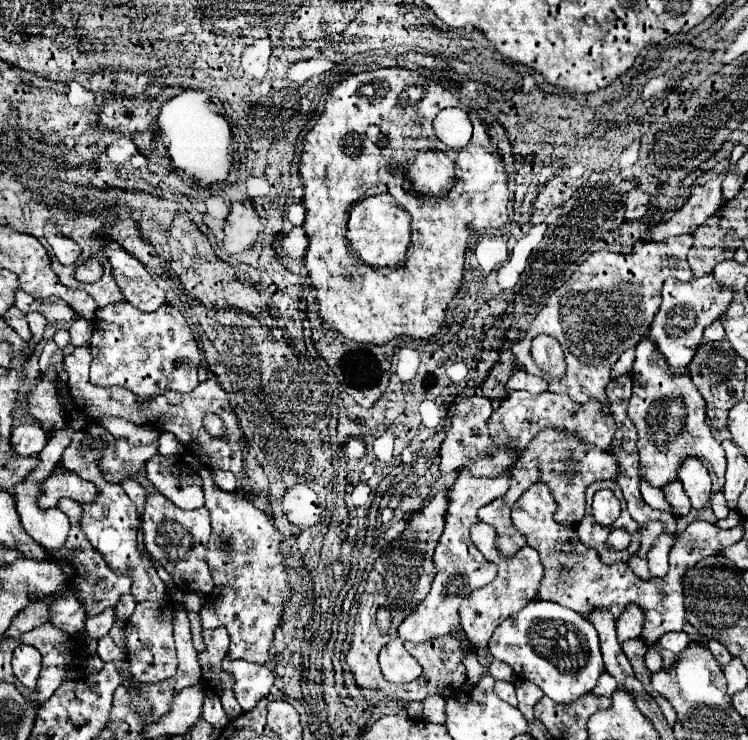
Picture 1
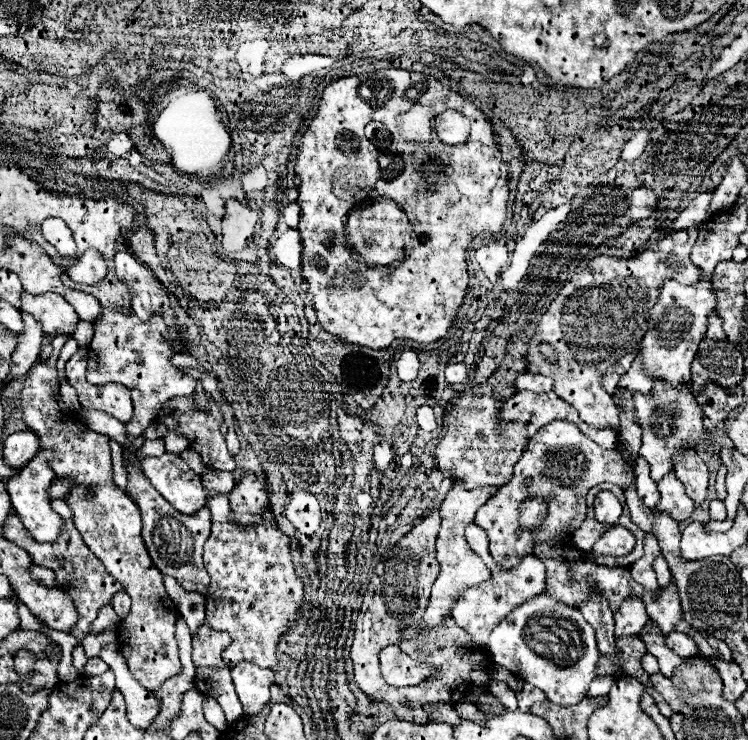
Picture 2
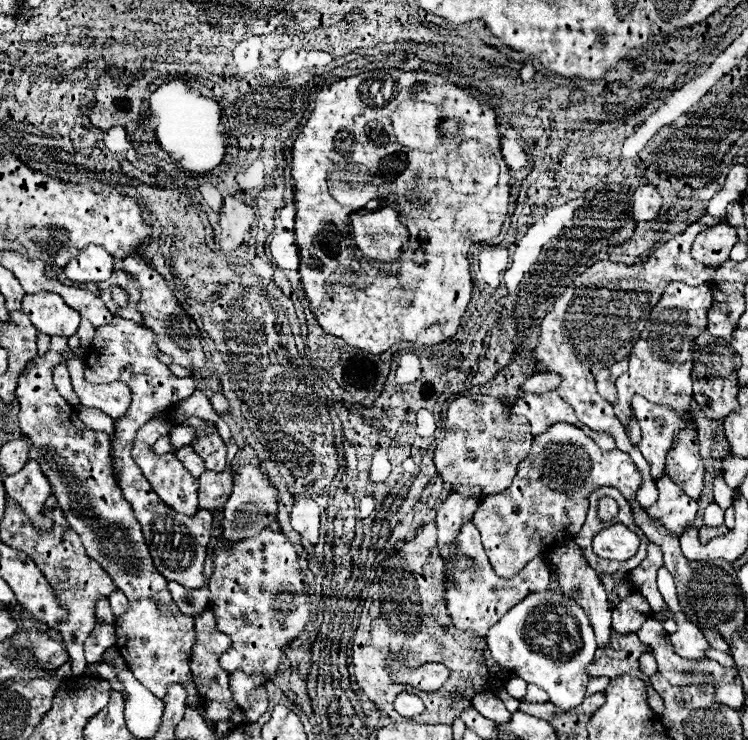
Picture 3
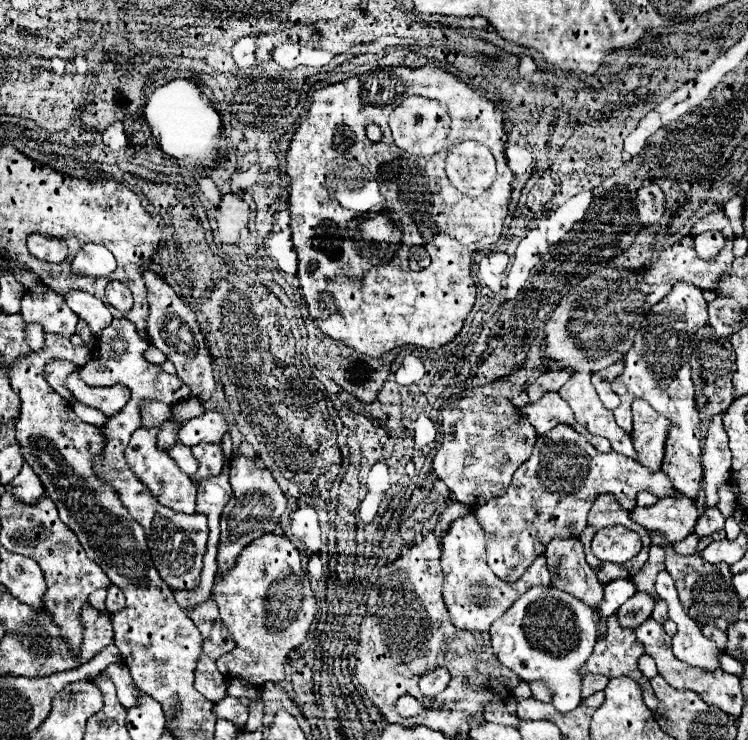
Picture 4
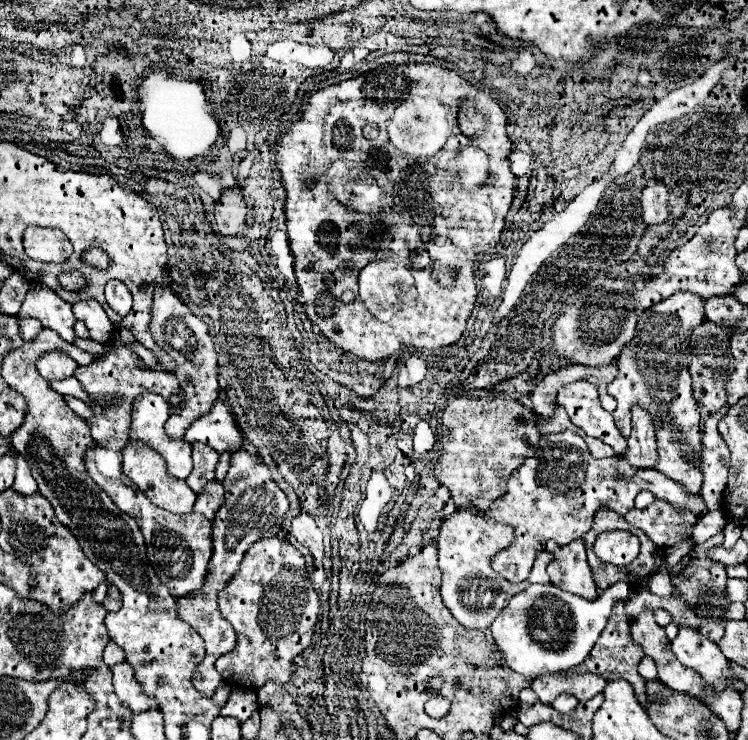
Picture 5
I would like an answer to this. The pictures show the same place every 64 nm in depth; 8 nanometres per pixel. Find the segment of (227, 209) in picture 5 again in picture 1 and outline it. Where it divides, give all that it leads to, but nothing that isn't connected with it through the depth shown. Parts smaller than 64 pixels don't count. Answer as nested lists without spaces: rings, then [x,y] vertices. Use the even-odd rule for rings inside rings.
[[[234,202],[224,226],[224,248],[228,254],[242,254],[254,245],[260,231],[260,218],[256,212],[240,202]]]

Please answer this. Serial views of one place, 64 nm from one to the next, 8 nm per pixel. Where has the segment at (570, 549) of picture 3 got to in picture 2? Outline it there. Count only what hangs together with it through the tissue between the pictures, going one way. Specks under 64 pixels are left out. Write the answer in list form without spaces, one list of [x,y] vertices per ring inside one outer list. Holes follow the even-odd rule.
[[[602,598],[588,600],[580,606],[580,612],[584,618],[594,626],[596,630],[596,640],[598,640],[598,650],[604,656],[618,658],[618,648],[616,648],[616,638],[614,638],[614,612]]]

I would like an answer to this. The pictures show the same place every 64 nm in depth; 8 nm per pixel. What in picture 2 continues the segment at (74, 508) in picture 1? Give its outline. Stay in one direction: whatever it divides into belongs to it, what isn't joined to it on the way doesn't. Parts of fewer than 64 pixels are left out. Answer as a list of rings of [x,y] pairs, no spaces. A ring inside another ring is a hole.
[[[60,500],[60,516],[64,518],[64,530],[62,530],[60,538],[56,542],[52,542],[52,544],[40,544],[40,542],[36,542],[26,532],[26,528],[22,526],[22,522],[20,522],[20,518],[18,518],[16,512],[10,514],[10,518],[8,518],[6,526],[4,526],[4,534],[6,534],[6,540],[10,540],[10,542],[18,544],[20,548],[24,548],[38,566],[52,566],[52,570],[56,570],[56,574],[60,574],[60,576],[56,576],[56,582],[60,582],[60,588],[74,600],[74,604],[78,608],[78,614],[80,614],[80,620],[76,624],[76,630],[72,630],[72,634],[78,640],[82,640],[86,634],[90,634],[90,624],[96,620],[98,610],[102,606],[110,604],[112,602],[112,596],[116,592],[122,592],[124,590],[124,584],[118,582],[116,578],[112,578],[106,572],[106,568],[102,566],[102,562],[94,554],[90,558],[90,550],[82,542],[80,532],[74,528],[70,506],[64,500]],[[62,574],[72,574],[72,576],[62,576]]]

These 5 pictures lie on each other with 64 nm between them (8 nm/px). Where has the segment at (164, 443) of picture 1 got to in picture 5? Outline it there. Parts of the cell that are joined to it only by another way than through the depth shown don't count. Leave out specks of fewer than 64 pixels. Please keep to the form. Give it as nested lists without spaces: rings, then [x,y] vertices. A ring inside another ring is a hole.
[[[216,402],[204,418],[194,420],[188,430],[184,432],[184,440],[194,444],[194,442],[204,442],[212,446],[214,450],[230,450],[236,452],[242,446],[242,436],[228,412],[228,408],[220,402]]]

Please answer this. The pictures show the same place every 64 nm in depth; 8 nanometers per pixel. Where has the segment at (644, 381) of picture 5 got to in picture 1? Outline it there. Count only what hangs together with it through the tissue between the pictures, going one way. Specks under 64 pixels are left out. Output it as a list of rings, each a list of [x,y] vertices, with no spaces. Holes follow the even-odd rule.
[[[706,274],[702,278],[680,282],[676,278],[668,278],[662,288],[662,306],[658,314],[654,316],[654,322],[650,326],[650,334],[658,342],[662,354],[672,362],[672,370],[686,370],[690,360],[694,358],[700,342],[702,332],[706,326],[710,326],[714,320],[720,320],[728,306],[732,304],[732,290],[722,288],[716,284],[712,274]],[[688,458],[682,462],[680,470],[678,470],[678,480],[684,484],[684,492],[690,496],[692,500],[692,510],[700,512],[706,508],[706,504],[710,502],[710,476],[706,466],[696,460],[696,458]]]

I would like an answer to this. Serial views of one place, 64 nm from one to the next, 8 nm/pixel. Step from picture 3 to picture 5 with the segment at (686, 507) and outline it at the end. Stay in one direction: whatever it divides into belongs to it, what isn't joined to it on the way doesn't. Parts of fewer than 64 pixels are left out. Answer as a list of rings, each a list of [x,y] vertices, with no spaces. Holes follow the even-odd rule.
[[[656,500],[648,508],[634,508],[624,516],[632,526],[644,530],[658,546],[672,546],[690,538],[698,518],[690,510],[678,510],[666,500]]]

